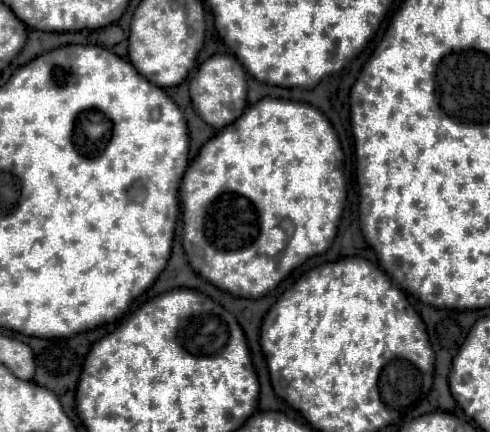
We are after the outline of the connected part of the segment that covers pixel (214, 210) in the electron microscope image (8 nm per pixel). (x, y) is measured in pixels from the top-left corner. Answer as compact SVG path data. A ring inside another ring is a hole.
M266 97L266 99L258 101L256 105L248 107L240 115L240 119L230 123L226 129L222 129L208 143L202 145L198 157L192 161L192 165L184 173L184 179L182 179L182 185L180 185L182 227L184 227L182 247L186 251L186 257L188 257L188 263L192 265L192 269L198 275L202 275L206 281L216 285L218 289L228 291L228 293L232 293L236 297L258 299L258 297L266 295L268 291L272 291L274 287L278 287L278 283L288 273L292 273L296 267L300 267L306 259L324 253L330 247L332 239L336 237L338 221L340 221L342 207L344 207L344 201L346 201L346 181L344 181L344 173L342 173L342 159L344 159L344 153L340 149L336 131L332 129L330 121L318 109L314 109L312 105Z

